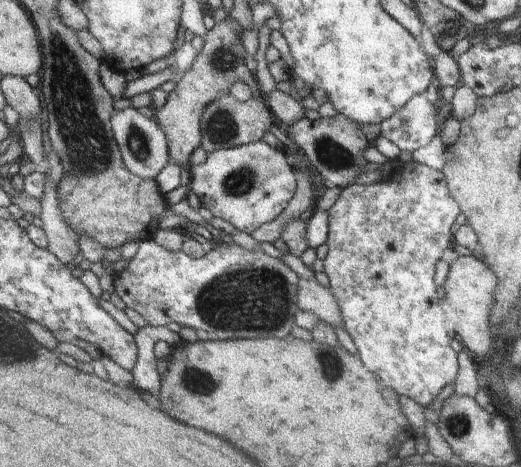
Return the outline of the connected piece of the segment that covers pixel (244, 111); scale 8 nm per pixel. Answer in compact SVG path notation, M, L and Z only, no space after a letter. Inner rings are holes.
M230 92L221 95L209 103L202 116L202 147L212 153L221 149L230 149L263 140L271 130L271 110L265 101L253 97L247 102L239 102Z

